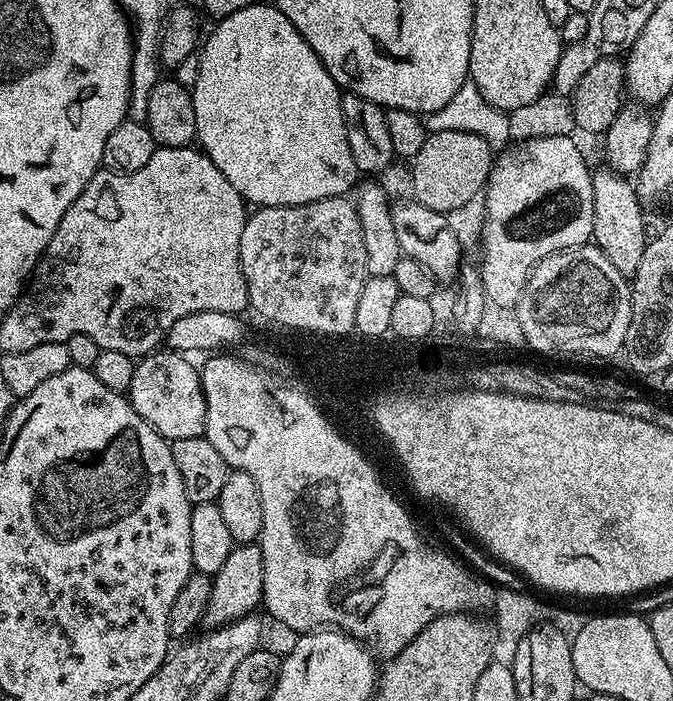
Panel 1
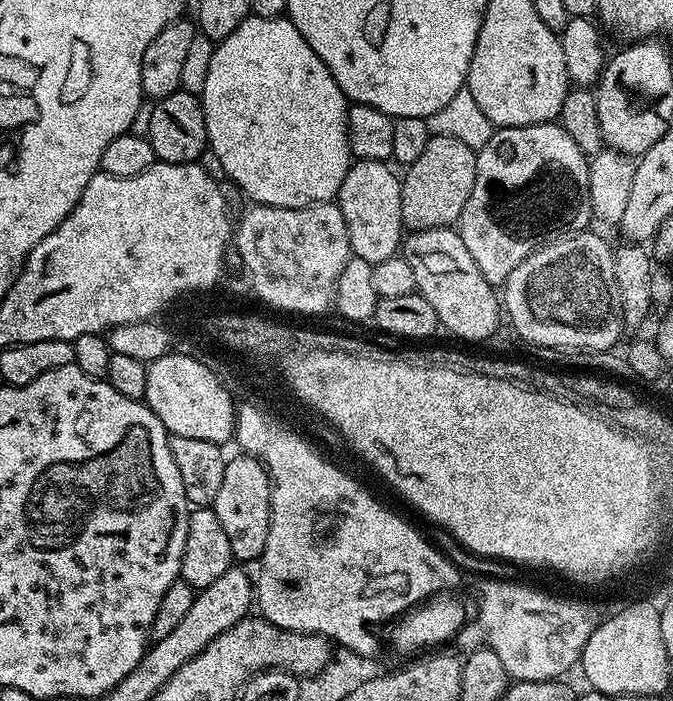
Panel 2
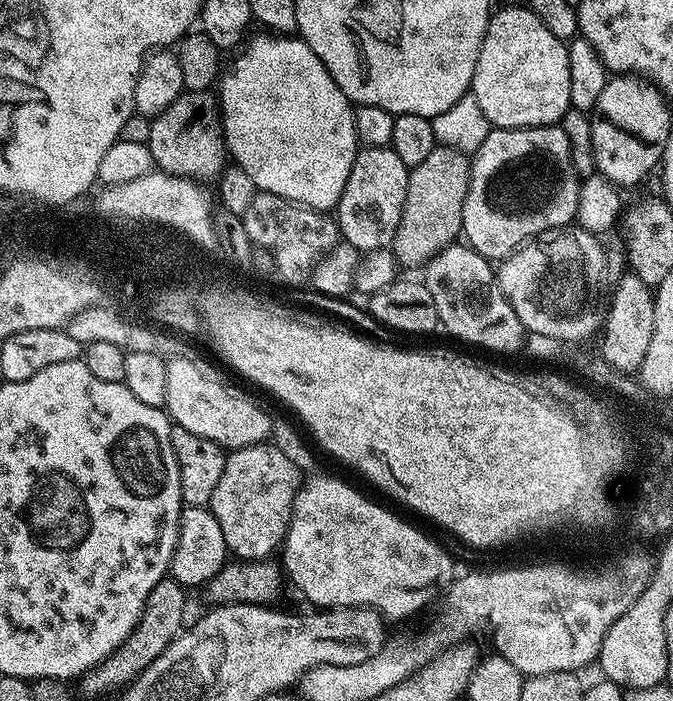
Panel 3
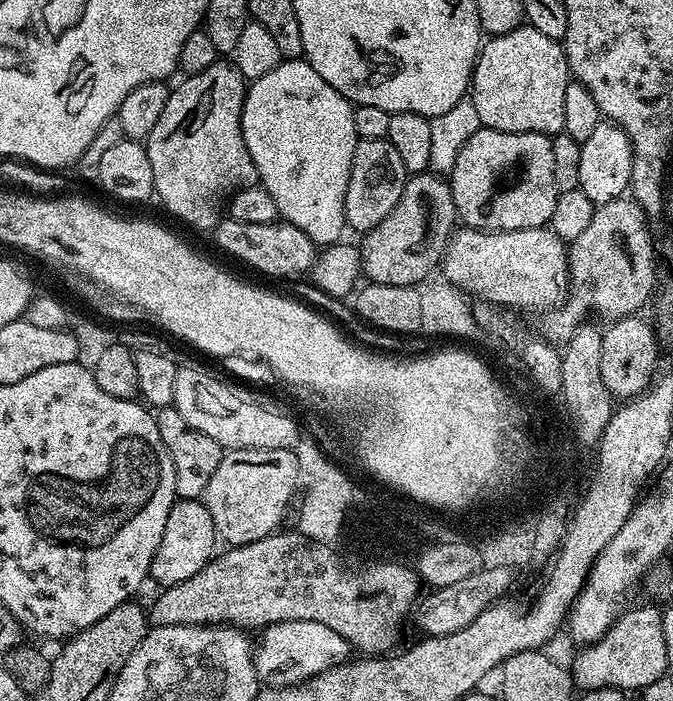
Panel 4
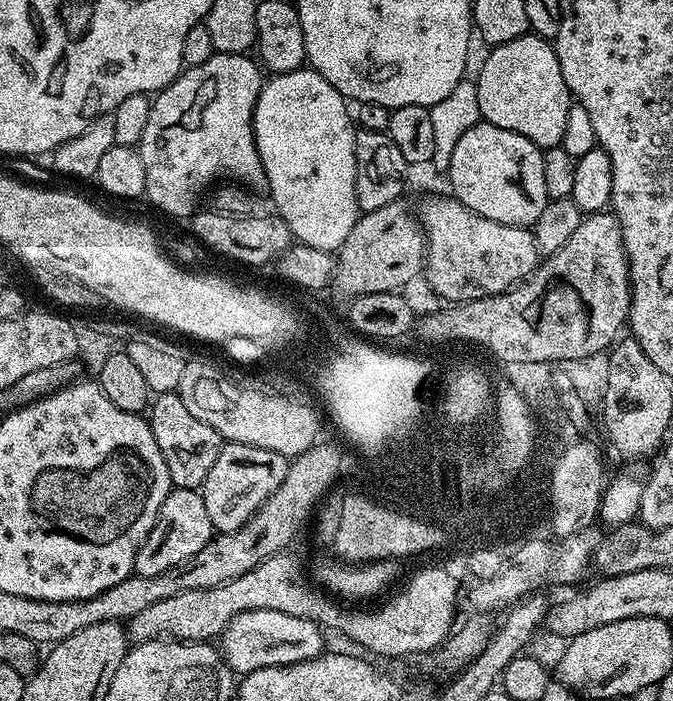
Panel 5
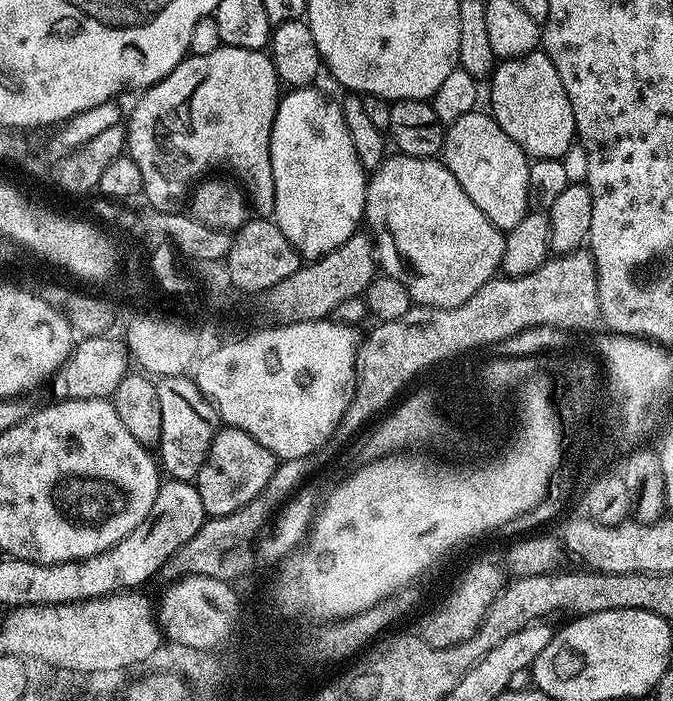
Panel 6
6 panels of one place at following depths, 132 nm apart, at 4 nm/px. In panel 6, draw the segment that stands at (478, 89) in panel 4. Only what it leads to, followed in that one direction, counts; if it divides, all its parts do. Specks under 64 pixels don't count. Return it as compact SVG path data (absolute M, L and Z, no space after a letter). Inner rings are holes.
M543 50L519 56L513 60L500 60L491 77L493 120L518 142L518 146L532 160L561 159L577 139L574 110L566 98L566 86L554 70L554 62Z

